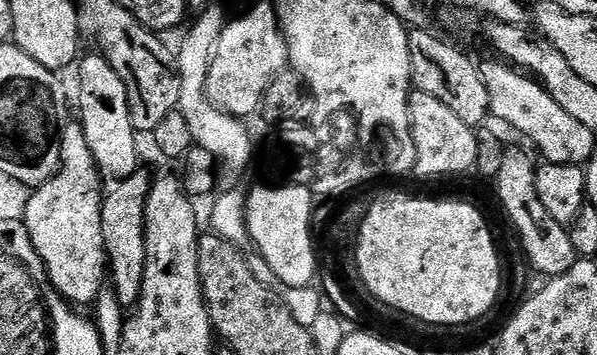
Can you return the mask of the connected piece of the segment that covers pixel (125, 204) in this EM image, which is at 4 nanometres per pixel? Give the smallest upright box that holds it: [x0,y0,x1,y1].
[101,168,152,308]

